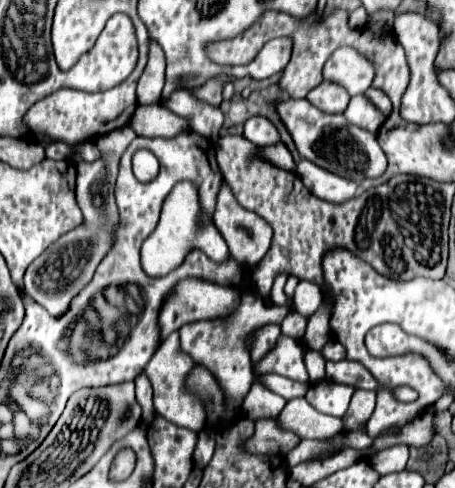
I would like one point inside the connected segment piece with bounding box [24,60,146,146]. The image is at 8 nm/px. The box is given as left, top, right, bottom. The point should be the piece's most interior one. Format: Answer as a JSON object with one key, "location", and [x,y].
{"location":[72,116]}

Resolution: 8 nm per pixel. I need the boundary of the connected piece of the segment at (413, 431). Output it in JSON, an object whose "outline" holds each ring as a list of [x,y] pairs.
{"outline":[[[426,412],[424,416],[418,416],[418,420],[400,428],[400,432],[382,434],[380,438],[374,440],[372,448],[374,454],[386,450],[390,446],[398,446],[398,444],[404,444],[404,446],[410,446],[410,448],[422,448],[422,446],[428,446],[432,442],[434,434],[436,434],[436,430],[434,430],[432,414]]]}

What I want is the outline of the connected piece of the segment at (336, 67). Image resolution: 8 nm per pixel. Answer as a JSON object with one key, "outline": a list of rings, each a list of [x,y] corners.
{"outline":[[[338,48],[324,64],[324,80],[342,86],[350,96],[364,94],[374,78],[374,68],[366,56],[354,48]]]}

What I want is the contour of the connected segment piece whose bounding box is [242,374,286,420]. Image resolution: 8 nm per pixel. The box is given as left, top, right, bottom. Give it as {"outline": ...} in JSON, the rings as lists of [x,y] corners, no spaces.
{"outline":[[[254,374],[254,382],[252,388],[248,392],[248,396],[244,398],[244,414],[254,420],[258,416],[274,416],[284,408],[286,400],[274,392],[270,392],[264,384],[262,384],[262,376]]]}

